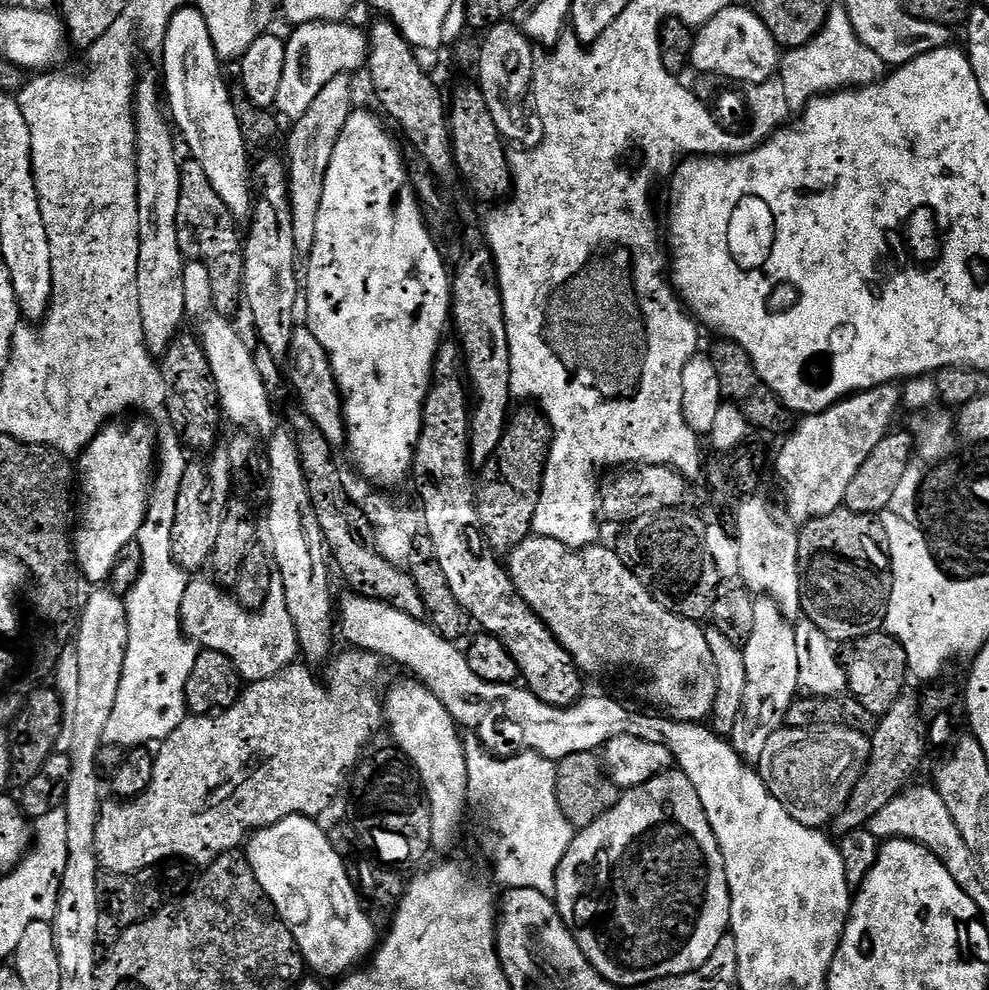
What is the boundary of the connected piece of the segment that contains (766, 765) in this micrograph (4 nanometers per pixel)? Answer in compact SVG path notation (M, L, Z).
M785 726L770 734L770 742L766 742L766 750L762 750L762 758L758 761L758 771L770 794L778 798L778 802L782 802L787 812L802 822L802 826L823 829L831 825L832 819L848 805L848 799L871 759L872 741L858 729L829 727L827 730L813 730Z

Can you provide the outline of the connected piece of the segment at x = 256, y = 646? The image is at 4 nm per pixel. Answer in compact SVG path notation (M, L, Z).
M200 574L189 579L182 598L180 625L191 643L209 652L226 654L240 671L244 682L277 676L301 655L294 618L290 618L290 610L286 610L284 587L279 582L273 583L268 601L259 610L249 610L236 601L235 595L221 588L215 579L205 576Z

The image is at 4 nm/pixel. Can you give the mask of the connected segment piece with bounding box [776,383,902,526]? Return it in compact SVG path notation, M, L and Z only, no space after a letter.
M895 383L883 384L865 392L853 392L833 408L804 416L801 424L799 421L787 433L788 441L776 456L776 472L784 483L788 512L797 525L803 526L842 507L846 486L850 486L862 462L870 458L874 446L888 435L893 427L892 419L901 408L901 389Z

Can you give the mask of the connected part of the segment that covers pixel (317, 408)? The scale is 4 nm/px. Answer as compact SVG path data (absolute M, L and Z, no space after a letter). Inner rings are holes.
M298 326L294 330L292 349L289 350L286 361L286 376L290 388L296 391L297 398L304 403L303 411L312 419L314 426L322 430L326 442L330 442L334 449L343 449L348 438L348 427L344 425L344 399L340 397L340 388L336 384L334 370L322 342L314 338L307 326Z

